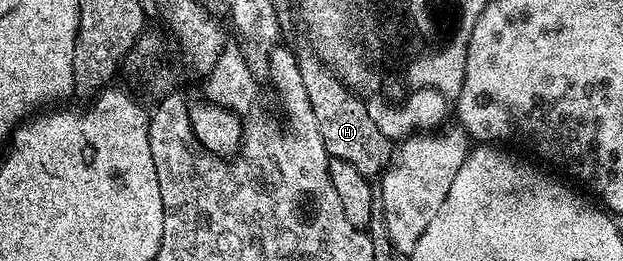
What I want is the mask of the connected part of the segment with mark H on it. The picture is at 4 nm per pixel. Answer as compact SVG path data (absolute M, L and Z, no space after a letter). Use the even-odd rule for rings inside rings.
M313 50L299 52L298 66L304 82L304 89L312 104L312 113L316 118L320 137L325 151L332 159L340 158L351 163L365 177L374 179L387 168L392 158L392 141L372 123L365 102L335 75Z

